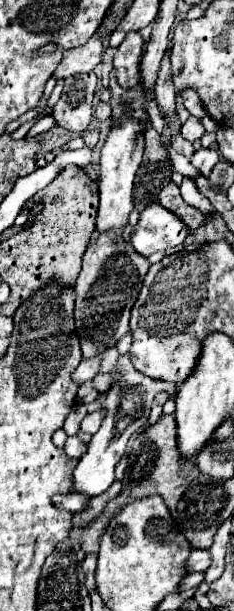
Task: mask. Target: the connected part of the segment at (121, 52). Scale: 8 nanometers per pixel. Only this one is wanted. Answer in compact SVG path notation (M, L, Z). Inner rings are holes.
M129 32L115 54L117 82L123 90L131 90L139 84L139 62L143 54L143 38L139 32Z

